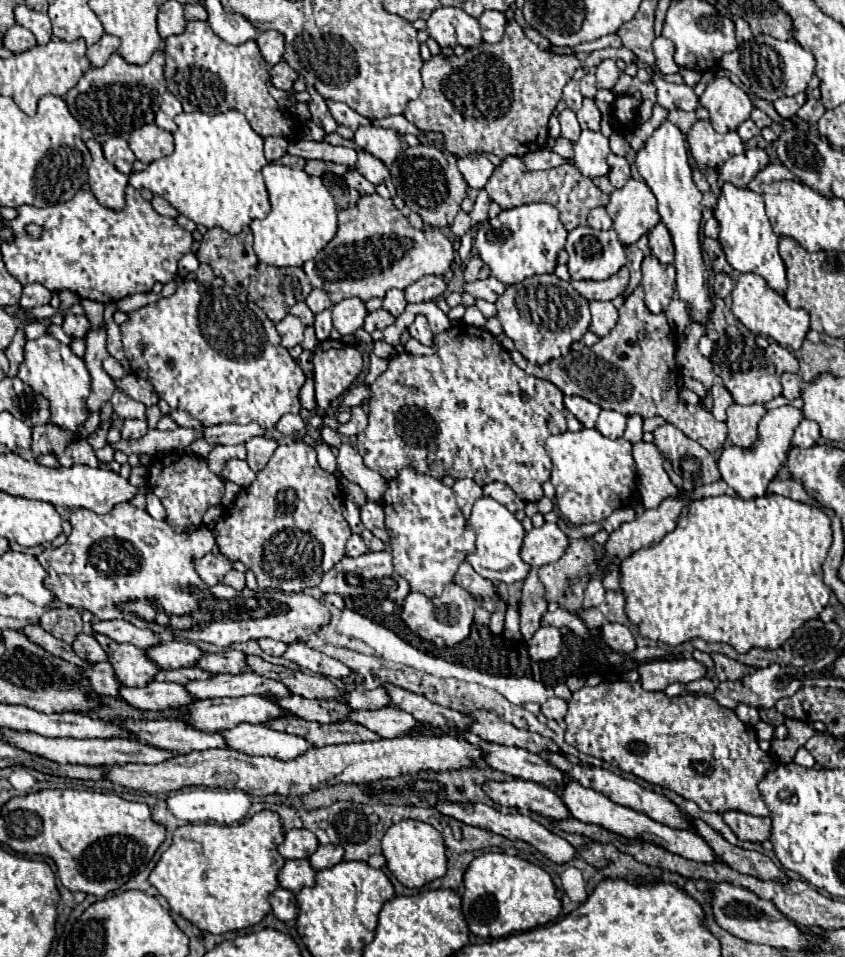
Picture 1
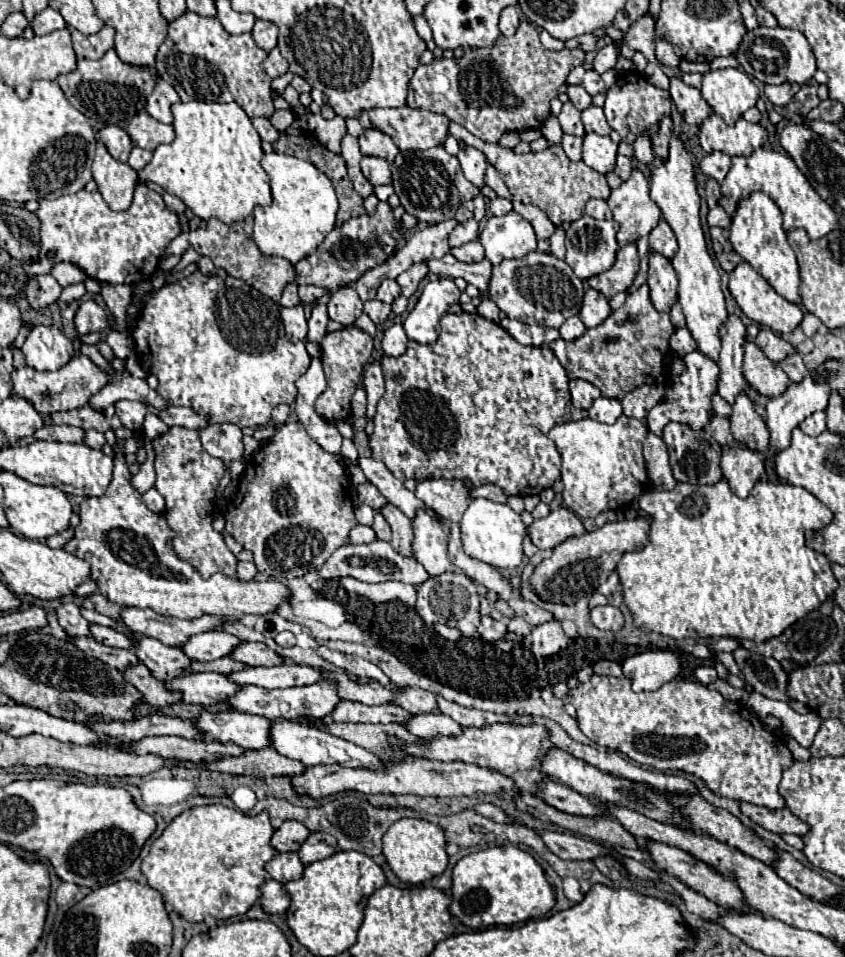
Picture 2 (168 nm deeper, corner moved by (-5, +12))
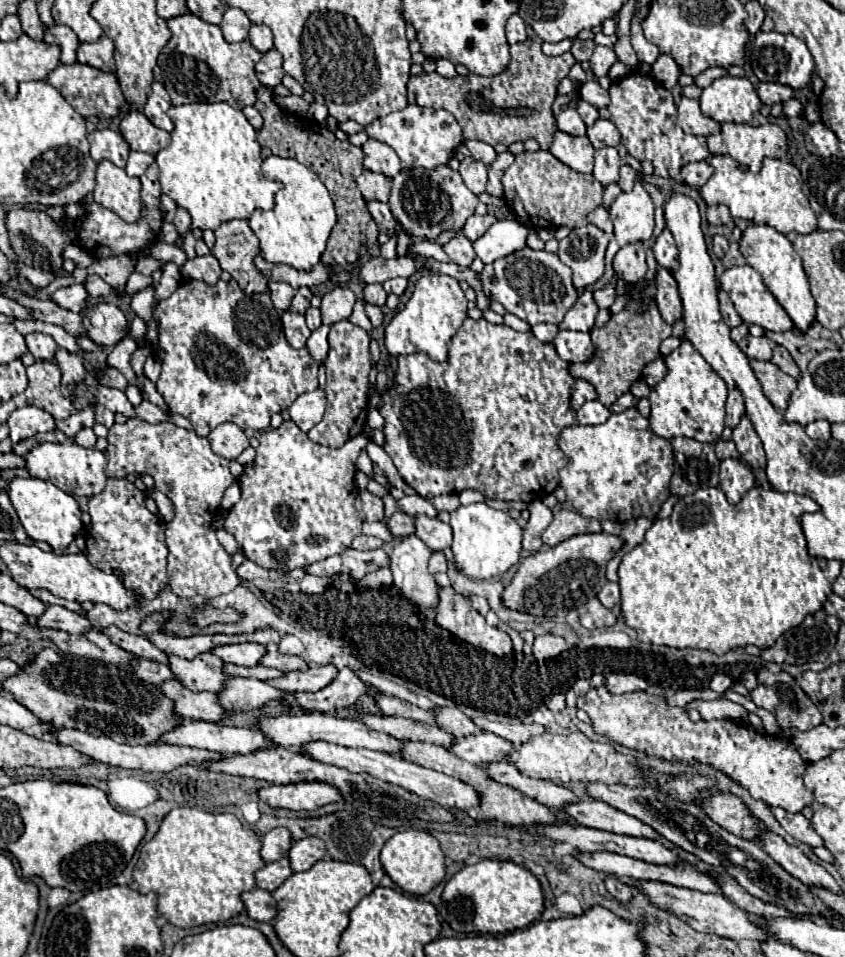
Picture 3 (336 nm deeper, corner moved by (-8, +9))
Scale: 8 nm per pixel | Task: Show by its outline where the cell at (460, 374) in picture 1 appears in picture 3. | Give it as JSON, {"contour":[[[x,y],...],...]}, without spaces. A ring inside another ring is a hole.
{"contour":[[[467,319],[463,323],[463,327],[459,329],[459,333],[455,335],[455,339],[451,341],[451,351],[449,351],[449,361],[447,363],[435,363],[431,359],[427,359],[427,355],[401,355],[397,357],[397,375],[395,375],[395,385],[391,389],[387,389],[385,393],[381,393],[383,405],[379,409],[379,413],[385,419],[385,451],[391,455],[399,475],[403,477],[403,481],[407,485],[411,485],[419,495],[453,495],[453,493],[461,493],[463,489],[473,489],[483,493],[487,499],[497,499],[497,501],[511,501],[511,503],[531,503],[535,499],[543,499],[549,493],[553,493],[559,485],[559,469],[563,469],[567,465],[567,457],[565,453],[559,449],[559,435],[565,427],[577,424],[575,411],[571,409],[571,391],[573,391],[575,379],[569,373],[569,365],[563,363],[557,355],[555,355],[555,347],[553,343],[541,343],[531,331],[527,333],[519,333],[507,325],[493,325],[493,323],[485,323],[485,319]]]}

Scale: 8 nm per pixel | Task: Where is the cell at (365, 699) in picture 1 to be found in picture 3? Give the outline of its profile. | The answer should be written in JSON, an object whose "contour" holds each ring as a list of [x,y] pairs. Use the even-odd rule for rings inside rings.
{"contour":[[[443,707],[439,711],[435,711],[435,721],[437,725],[455,735],[455,737],[467,737],[467,735],[479,735],[483,733],[483,729],[479,725],[475,725],[465,713],[461,713],[459,709],[449,709],[449,707]]]}

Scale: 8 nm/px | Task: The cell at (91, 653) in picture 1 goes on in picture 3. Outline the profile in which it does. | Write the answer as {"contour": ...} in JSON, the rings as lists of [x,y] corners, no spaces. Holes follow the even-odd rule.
{"contour":[[[107,627],[105,629],[107,637],[113,641],[113,643],[119,643],[119,647],[123,647],[125,651],[131,651],[133,655],[137,657],[143,657],[143,659],[151,659],[151,661],[157,661],[157,663],[169,663],[169,657],[157,649],[147,637],[143,635],[129,635],[125,631],[121,631],[119,627]]]}

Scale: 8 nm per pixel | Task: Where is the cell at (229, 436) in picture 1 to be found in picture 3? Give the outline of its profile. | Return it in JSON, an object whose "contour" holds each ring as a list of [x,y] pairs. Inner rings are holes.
{"contour":[[[141,401],[139,405],[135,405],[135,417],[147,423],[159,423],[159,421],[167,421],[167,413],[163,413],[157,405],[149,403],[149,401]]]}

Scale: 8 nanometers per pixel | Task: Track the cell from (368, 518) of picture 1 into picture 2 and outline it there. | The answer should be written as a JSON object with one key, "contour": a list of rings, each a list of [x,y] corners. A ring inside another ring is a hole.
{"contour":[[[390,502],[380,508],[380,514],[386,518],[386,522],[392,528],[392,540],[390,540],[390,544],[396,548],[396,552],[412,556],[412,550],[410,550],[410,546],[412,546],[410,518],[400,508],[396,508]]]}

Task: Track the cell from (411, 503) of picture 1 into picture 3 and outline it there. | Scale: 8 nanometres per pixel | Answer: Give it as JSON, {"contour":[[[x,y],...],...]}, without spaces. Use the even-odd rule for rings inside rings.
{"contour":[[[435,551],[429,559],[429,571],[431,573],[439,573],[439,571],[447,571],[447,561],[445,555],[441,551]]]}

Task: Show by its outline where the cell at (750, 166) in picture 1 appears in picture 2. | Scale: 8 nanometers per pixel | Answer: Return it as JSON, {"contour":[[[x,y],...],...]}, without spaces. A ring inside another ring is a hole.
{"contour":[[[712,152],[708,156],[704,156],[704,160],[700,162],[700,170],[710,176],[710,178],[716,178],[718,182],[724,180],[724,176],[728,174],[732,166],[732,156],[730,154],[724,154],[724,152]]]}

